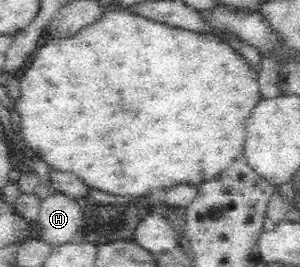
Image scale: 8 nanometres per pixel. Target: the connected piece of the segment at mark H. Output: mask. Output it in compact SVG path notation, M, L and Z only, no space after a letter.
M56 192L41 200L37 216L36 239L48 246L72 244L81 232L79 204Z

